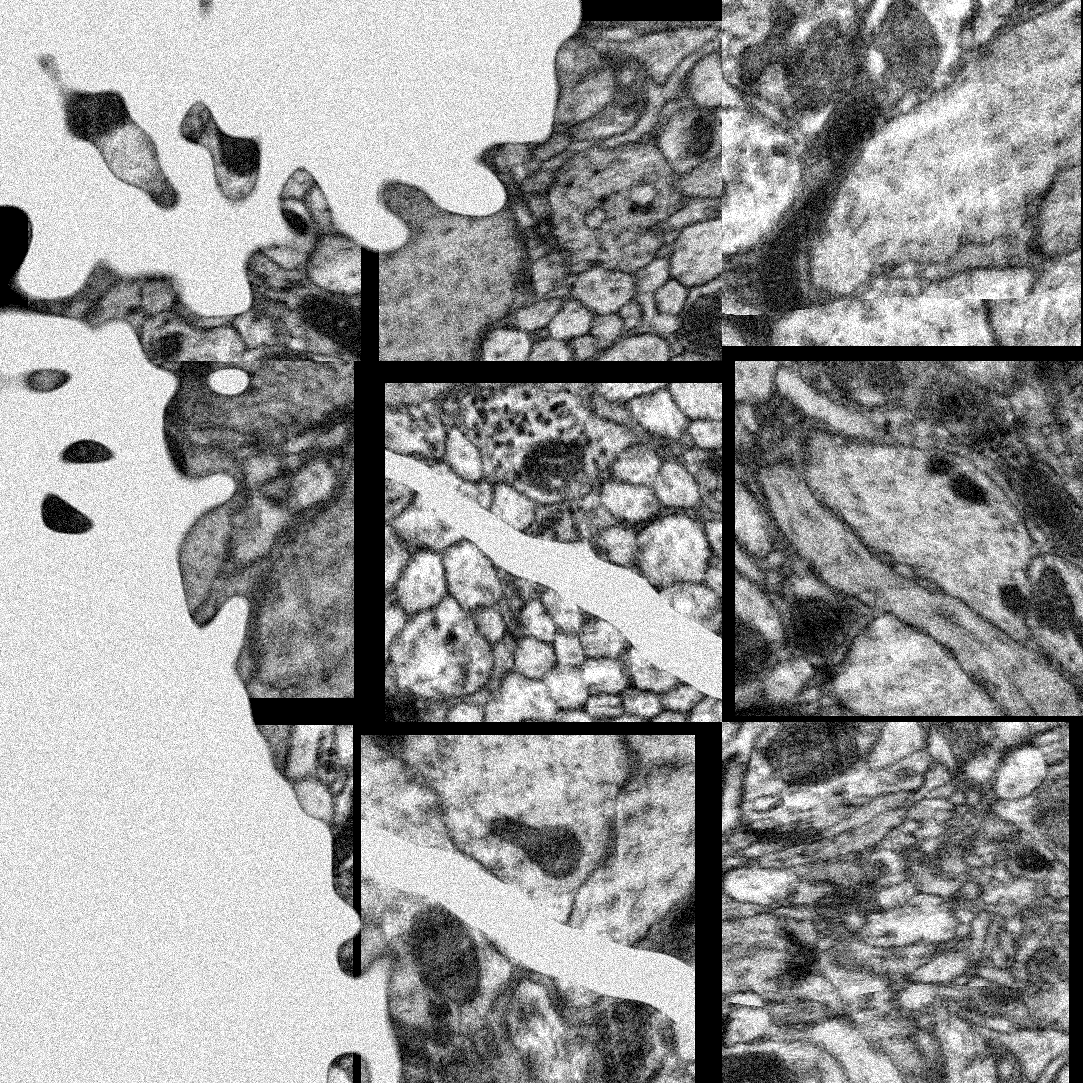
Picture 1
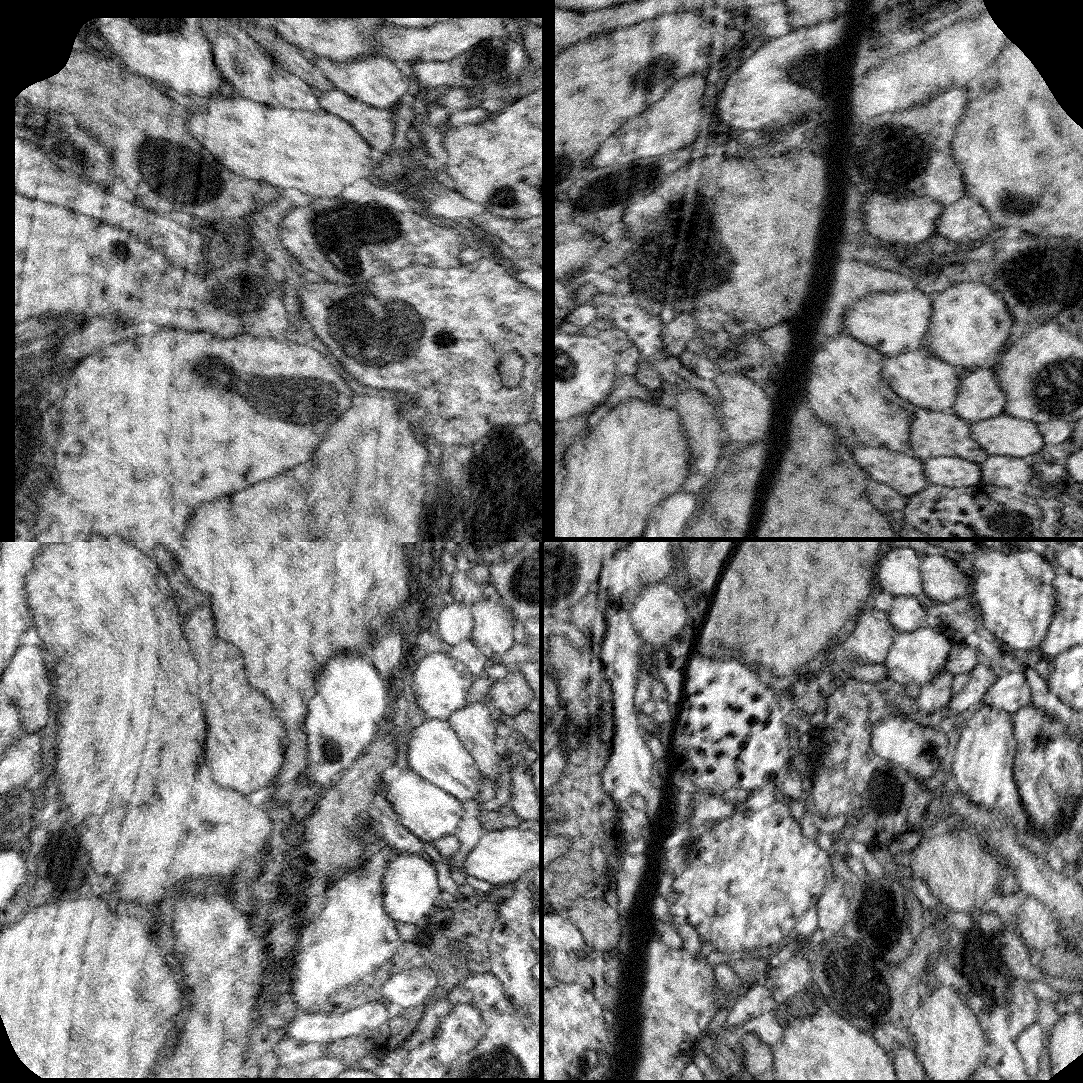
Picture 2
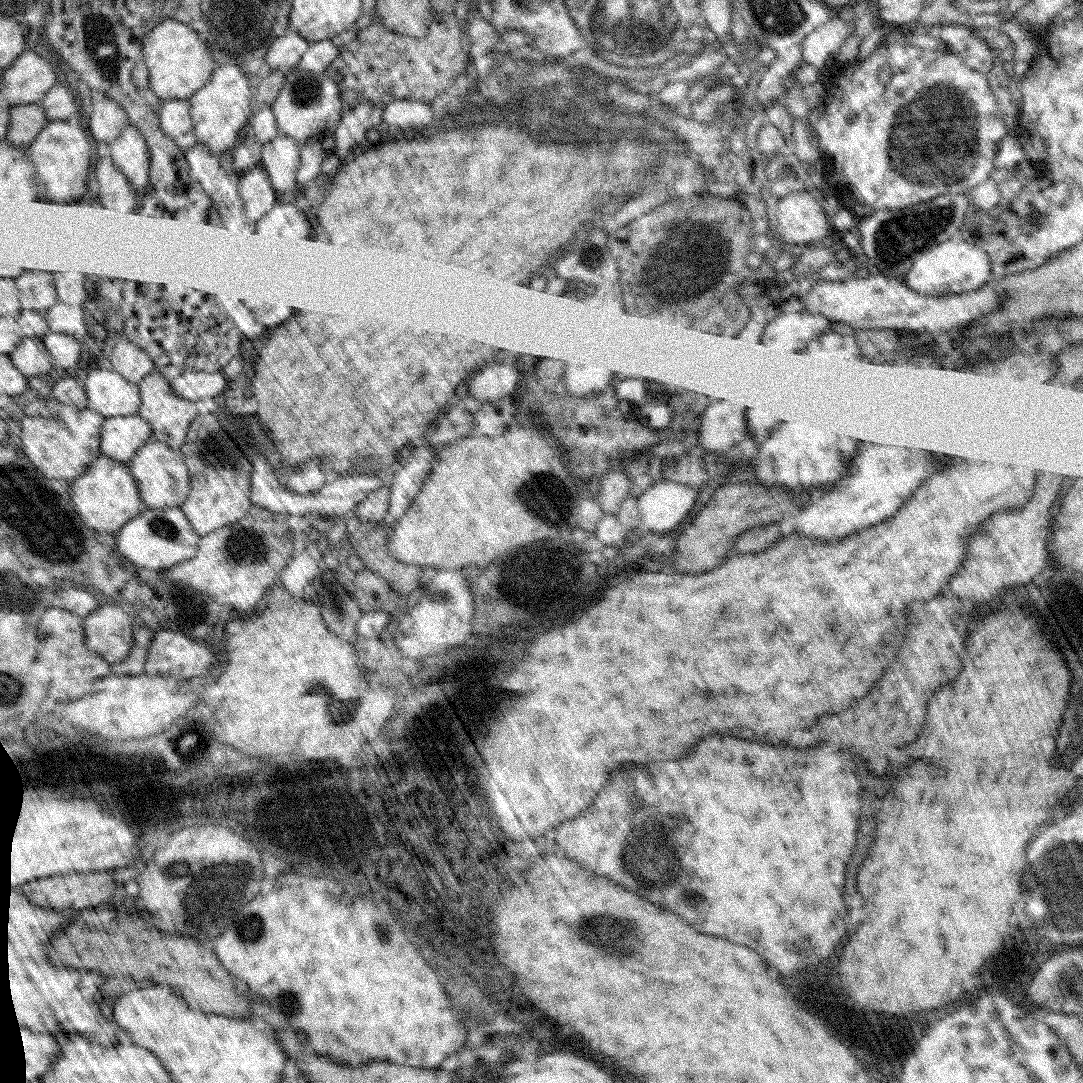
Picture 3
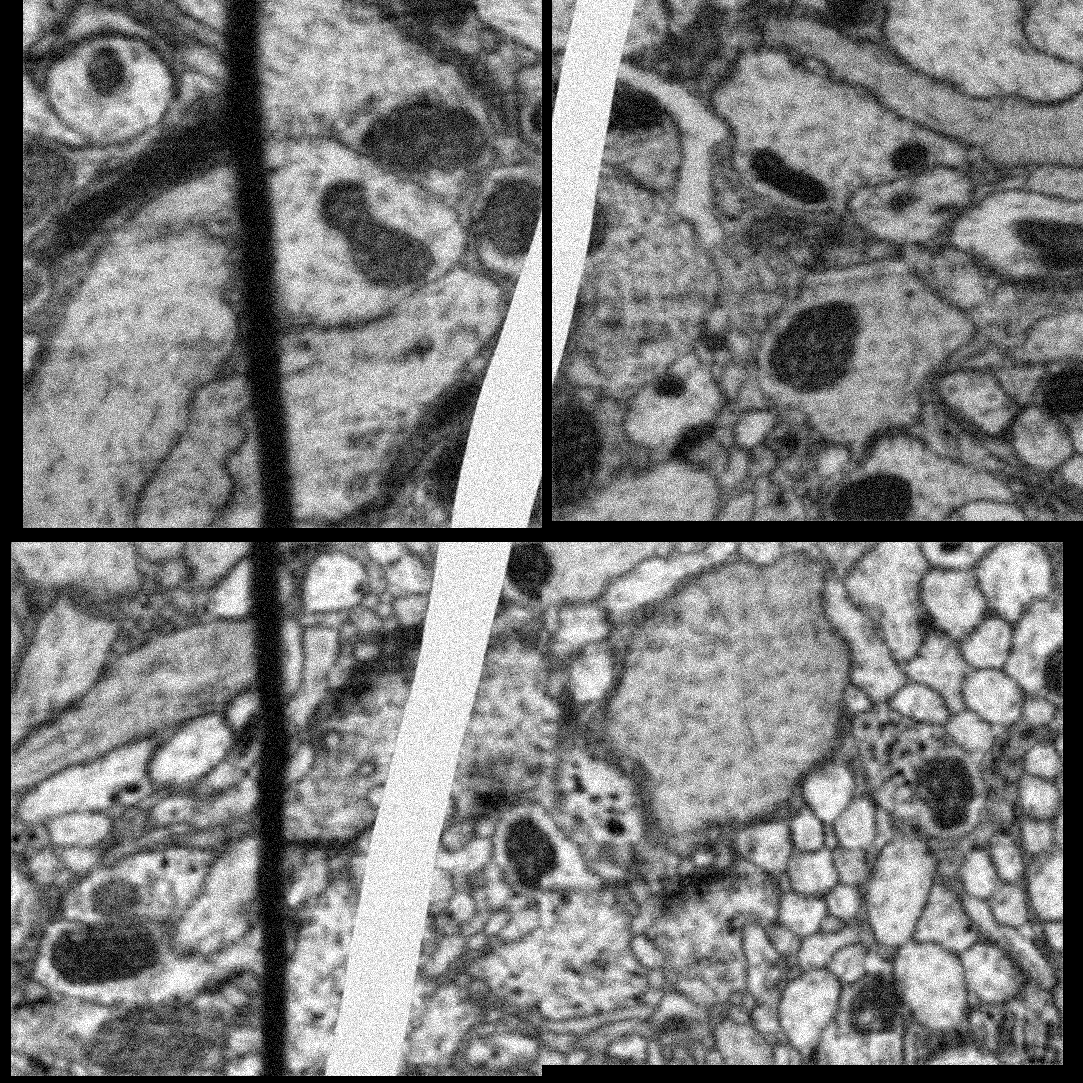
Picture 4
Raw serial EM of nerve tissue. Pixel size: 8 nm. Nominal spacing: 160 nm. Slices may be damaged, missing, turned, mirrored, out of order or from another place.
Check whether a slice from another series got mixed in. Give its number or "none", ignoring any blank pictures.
none

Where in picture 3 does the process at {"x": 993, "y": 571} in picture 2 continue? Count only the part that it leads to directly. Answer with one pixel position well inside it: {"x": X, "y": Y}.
{"x": 221, "y": 107}

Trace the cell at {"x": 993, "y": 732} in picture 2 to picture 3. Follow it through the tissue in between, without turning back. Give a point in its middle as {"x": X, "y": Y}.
{"x": 325, "y": 5}

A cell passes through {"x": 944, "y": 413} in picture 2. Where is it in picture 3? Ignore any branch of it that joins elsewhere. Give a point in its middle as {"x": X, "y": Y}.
{"x": 168, "y": 415}

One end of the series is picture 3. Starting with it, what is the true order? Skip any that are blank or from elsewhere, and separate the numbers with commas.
3, 1, 4, 2

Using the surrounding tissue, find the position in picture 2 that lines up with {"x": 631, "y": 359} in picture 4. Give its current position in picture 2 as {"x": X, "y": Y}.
{"x": 512, "y": 395}

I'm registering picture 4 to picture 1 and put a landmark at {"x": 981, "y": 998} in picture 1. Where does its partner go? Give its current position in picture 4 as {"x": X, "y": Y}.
{"x": 516, "y": 1007}

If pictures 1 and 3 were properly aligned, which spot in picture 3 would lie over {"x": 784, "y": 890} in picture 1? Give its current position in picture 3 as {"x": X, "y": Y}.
{"x": 787, "y": 198}

